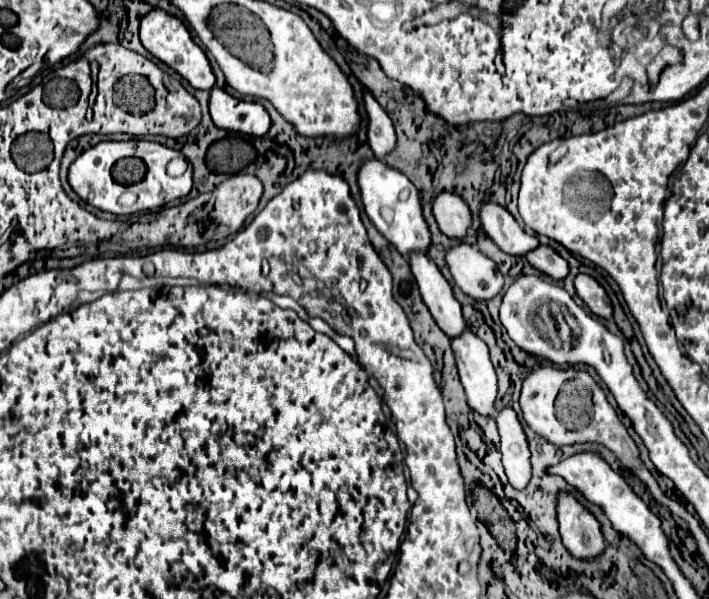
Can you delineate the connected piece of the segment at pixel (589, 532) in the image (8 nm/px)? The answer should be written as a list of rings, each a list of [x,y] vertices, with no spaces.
[[[557,493],[557,521],[563,545],[573,557],[597,557],[605,549],[601,525],[571,493]]]

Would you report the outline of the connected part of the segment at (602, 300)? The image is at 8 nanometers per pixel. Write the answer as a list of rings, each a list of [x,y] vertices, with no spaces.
[[[579,273],[575,277],[575,291],[577,295],[583,299],[583,303],[597,315],[597,317],[611,317],[611,301],[605,293],[605,289],[591,277],[585,273]]]

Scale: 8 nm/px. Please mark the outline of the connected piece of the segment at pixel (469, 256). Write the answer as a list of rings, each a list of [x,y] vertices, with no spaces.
[[[461,243],[447,251],[447,267],[461,287],[461,291],[473,299],[491,299],[503,287],[503,275],[495,271],[495,263],[485,257],[477,247]]]

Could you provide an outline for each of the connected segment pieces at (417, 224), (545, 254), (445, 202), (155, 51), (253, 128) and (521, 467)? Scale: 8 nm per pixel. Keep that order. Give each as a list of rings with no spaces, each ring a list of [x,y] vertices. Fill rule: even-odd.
[[[373,157],[373,159],[363,159],[359,173],[357,173],[357,183],[361,189],[361,201],[367,217],[373,221],[377,231],[397,247],[401,255],[407,255],[411,251],[427,251],[431,243],[431,233],[427,229],[427,223],[421,213],[421,199],[419,191],[415,185],[403,175],[399,169],[387,165],[385,161]]]
[[[539,245],[537,249],[533,249],[531,253],[525,255],[525,259],[539,271],[547,273],[553,279],[563,279],[569,273],[567,261],[549,245]]]
[[[441,191],[433,199],[433,215],[437,219],[439,229],[447,237],[465,237],[467,229],[471,227],[471,213],[469,205],[463,201],[461,195],[451,191]]]
[[[153,9],[151,13],[147,13],[143,19],[141,19],[141,29],[139,29],[139,35],[141,35],[141,43],[143,47],[153,55],[157,57],[159,61],[163,61],[165,65],[169,65],[171,69],[175,69],[183,79],[189,81],[191,87],[195,89],[211,89],[215,85],[215,75],[211,71],[211,65],[209,65],[209,59],[207,55],[201,51],[199,45],[193,43],[187,27],[173,15],[161,11],[161,9]]]
[[[219,87],[211,89],[209,111],[211,111],[213,123],[221,129],[241,131],[245,135],[261,137],[271,127],[269,113],[261,103],[239,101]]]
[[[507,405],[497,413],[497,427],[501,435],[501,453],[505,475],[515,489],[523,489],[531,477],[529,447],[523,433],[523,425],[517,413]]]

